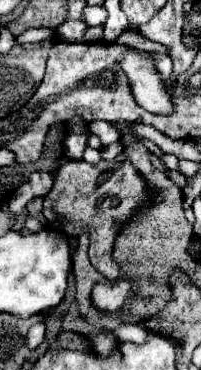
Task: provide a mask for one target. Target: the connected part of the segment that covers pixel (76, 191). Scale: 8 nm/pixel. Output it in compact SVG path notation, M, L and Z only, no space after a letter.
M117 155L111 161L99 161L97 165L91 165L83 159L79 161L67 161L63 163L55 173L53 189L45 195L45 207L55 211L55 215L67 219L67 225L63 227L67 235L79 235L83 229L89 229L89 261L91 265L105 275L107 279L115 279L119 275L117 265L111 259L113 241L121 229L121 225L133 215L133 211L143 203L143 199L149 197L145 191L145 183L141 183L141 177L137 177L137 171L133 171L133 165L125 155Z

